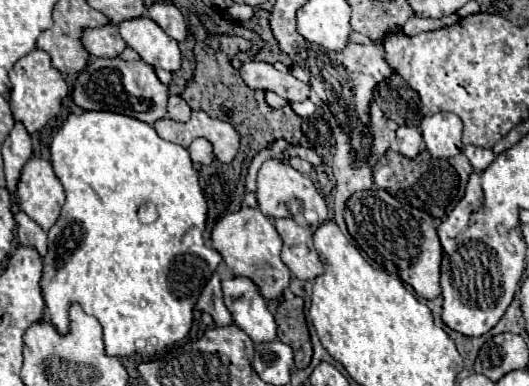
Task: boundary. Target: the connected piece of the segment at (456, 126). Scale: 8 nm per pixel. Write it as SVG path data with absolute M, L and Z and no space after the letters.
M435 113L421 121L421 135L433 157L455 157L461 153L463 121L453 113Z

